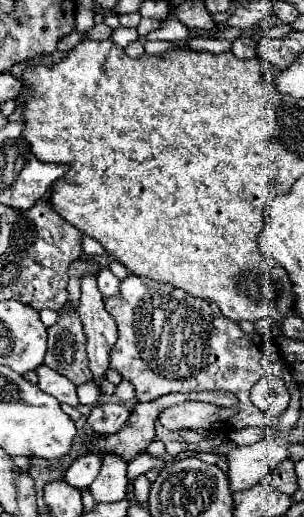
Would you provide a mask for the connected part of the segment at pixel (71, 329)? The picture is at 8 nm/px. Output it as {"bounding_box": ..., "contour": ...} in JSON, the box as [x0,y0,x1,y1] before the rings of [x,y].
{"bounding_box":[45,309,93,385],"contour":[[[73,309],[67,315],[61,315],[59,321],[47,329],[49,347],[45,355],[45,365],[67,377],[75,385],[93,381],[89,371],[89,361],[85,353],[85,335],[81,331],[81,321]]]}

